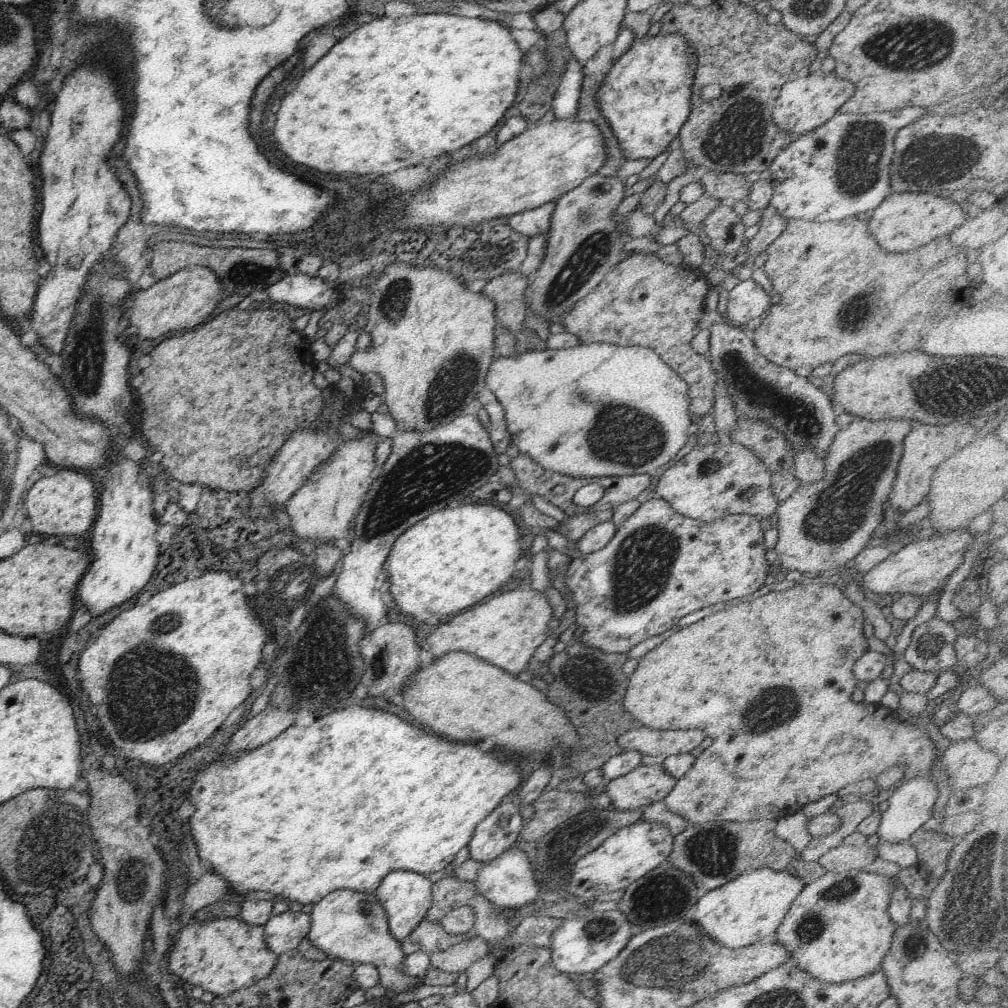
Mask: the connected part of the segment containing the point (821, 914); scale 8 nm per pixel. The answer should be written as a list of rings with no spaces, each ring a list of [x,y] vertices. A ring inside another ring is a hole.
[[[864,869],[828,871],[822,877],[804,886],[804,890],[790,906],[788,914],[780,923],[773,938],[782,946],[788,946],[788,950],[792,952],[791,962],[818,980],[840,984],[840,982],[852,982],[854,978],[860,976],[868,976],[876,972],[883,963],[884,957],[892,946],[892,936],[896,934],[898,928],[898,925],[892,922],[888,912],[892,892],[896,892],[898,885],[899,880],[894,876],[870,873]]]

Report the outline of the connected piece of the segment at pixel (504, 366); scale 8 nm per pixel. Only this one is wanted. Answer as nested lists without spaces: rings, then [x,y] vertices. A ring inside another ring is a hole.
[[[583,343],[579,346],[562,350],[548,348],[533,350],[532,352],[524,352],[524,354],[516,356],[508,356],[508,358],[497,354],[497,357],[491,363],[485,382],[486,388],[489,388],[504,406],[507,430],[512,436],[511,443],[518,448],[519,452],[529,456],[544,468],[568,474],[568,476],[573,476],[576,479],[653,475],[658,468],[670,462],[681,448],[689,442],[689,438],[693,435],[696,426],[695,420],[692,420],[694,416],[690,414],[688,384],[652,348],[644,348],[644,346],[618,346],[618,344],[610,343],[587,345]]]

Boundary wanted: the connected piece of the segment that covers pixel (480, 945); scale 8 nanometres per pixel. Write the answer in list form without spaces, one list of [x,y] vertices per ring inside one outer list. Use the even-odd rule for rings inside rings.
[[[472,934],[470,938],[462,940],[448,950],[430,953],[430,964],[438,968],[438,962],[440,962],[442,966],[440,970],[449,973],[465,973],[474,962],[482,960],[484,956],[490,956],[490,952],[493,951],[488,945],[488,940]]]

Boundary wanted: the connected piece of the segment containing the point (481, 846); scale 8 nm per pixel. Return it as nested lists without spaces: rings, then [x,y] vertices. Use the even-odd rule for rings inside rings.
[[[502,802],[492,814],[488,814],[488,818],[484,818],[484,822],[480,822],[480,826],[476,826],[474,836],[468,842],[471,858],[482,864],[498,858],[519,839],[524,824],[520,806]]]

